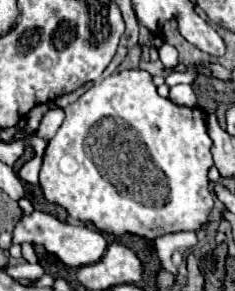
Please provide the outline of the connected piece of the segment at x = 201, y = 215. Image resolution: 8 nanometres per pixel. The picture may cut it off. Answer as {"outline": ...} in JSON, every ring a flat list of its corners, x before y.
{"outline":[[123,70,123,72,111,74,109,78,105,78,101,82,95,82,77,102,73,102,73,104,69,104,65,108,65,120,63,120,61,128,57,130,57,134,49,140,49,144,45,148,43,166,41,166,41,174,39,174,39,184,43,188,45,198,49,202,53,202,53,204,63,206,71,218,81,220,81,222,97,224,99,228,113,228,113,232,117,232,117,236,129,232,129,234,137,234,137,236,147,238,147,240,155,240,155,238,159,238,163,234,169,234,169,232,181,232,181,230,195,232,207,220,207,216,209,216,209,212,213,208,213,198,209,194,209,180,207,180,207,170,213,164,211,144,213,142,211,142,211,138,207,134,207,128,205,128,205,112,201,112,199,108,177,106,169,98,161,98,157,94,157,90,155,90,155,84,151,82,149,72,145,72,145,70]]}

